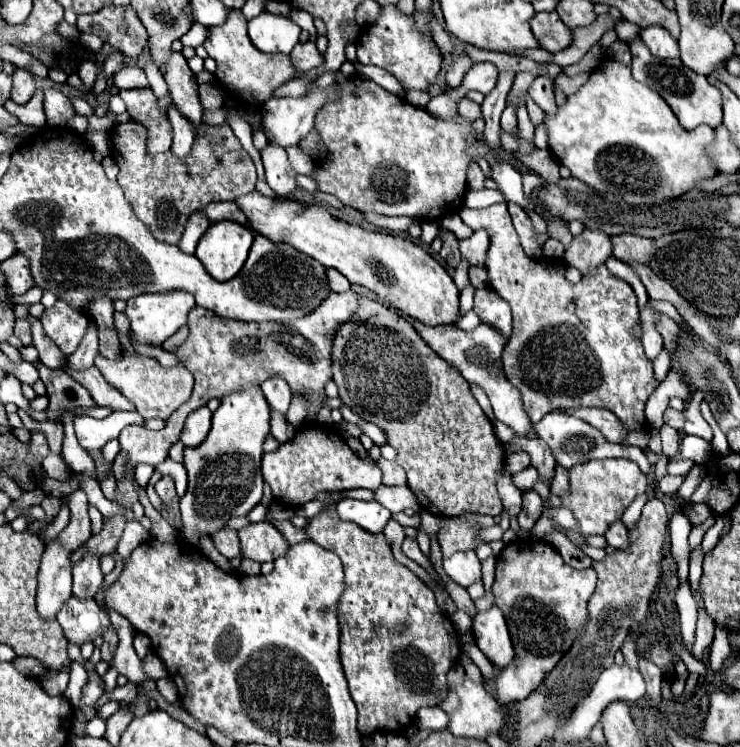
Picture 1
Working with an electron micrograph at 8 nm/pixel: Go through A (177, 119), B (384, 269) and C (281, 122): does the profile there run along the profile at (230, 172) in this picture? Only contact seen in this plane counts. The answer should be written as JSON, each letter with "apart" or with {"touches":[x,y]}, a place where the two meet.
{"A":{"touches":[188,151]},"B":{"touches":[244,194]},"C":"apart"}

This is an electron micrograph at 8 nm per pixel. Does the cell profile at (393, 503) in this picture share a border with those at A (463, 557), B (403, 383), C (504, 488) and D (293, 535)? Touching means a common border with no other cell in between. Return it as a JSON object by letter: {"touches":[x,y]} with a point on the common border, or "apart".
{"A":"apart","B":{"touches":[415,495]},"C":"apart","D":"apart"}

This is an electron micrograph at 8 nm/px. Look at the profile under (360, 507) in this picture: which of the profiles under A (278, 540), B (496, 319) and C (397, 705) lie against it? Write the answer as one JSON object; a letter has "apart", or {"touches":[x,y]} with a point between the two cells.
{"A":"apart","B":"apart","C":{"touches":[354,523]}}

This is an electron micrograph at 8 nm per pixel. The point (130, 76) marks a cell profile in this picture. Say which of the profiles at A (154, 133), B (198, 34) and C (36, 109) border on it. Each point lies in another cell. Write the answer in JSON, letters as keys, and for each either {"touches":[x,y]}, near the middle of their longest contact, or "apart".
{"A":{"touches":[134,88]},"B":"apart","C":"apart"}

